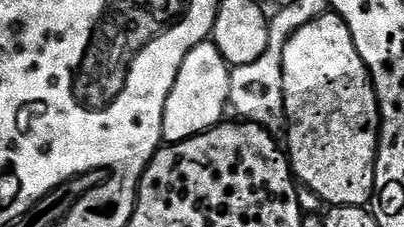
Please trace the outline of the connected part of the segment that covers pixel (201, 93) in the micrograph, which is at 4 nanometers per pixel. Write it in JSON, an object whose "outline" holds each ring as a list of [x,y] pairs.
{"outline":[[[212,41],[195,45],[187,57],[183,57],[183,65],[179,69],[179,77],[175,77],[175,85],[167,97],[167,105],[163,109],[162,140],[166,144],[182,143],[204,131],[210,131],[226,118],[225,109],[229,102],[229,77],[231,65],[223,57],[223,53]]]}

